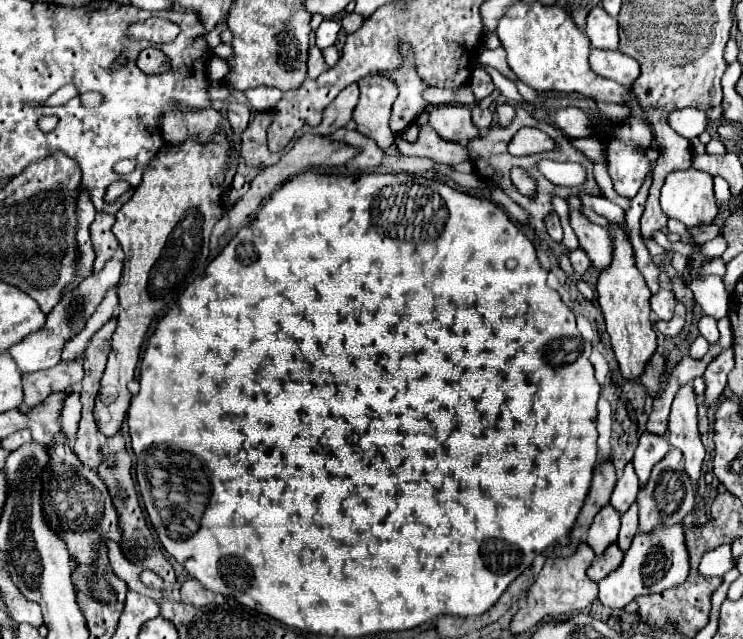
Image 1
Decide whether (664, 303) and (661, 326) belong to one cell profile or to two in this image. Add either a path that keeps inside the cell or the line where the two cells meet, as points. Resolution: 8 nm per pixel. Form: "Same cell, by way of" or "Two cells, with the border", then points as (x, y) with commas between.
Two cells, with the border (655, 320), (670, 321), (674, 317), (675, 307), (676, 304), (678, 304)

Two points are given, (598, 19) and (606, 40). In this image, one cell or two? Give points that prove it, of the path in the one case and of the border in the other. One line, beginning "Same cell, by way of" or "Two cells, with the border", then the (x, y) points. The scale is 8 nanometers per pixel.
Same cell, by way of (597, 34)

